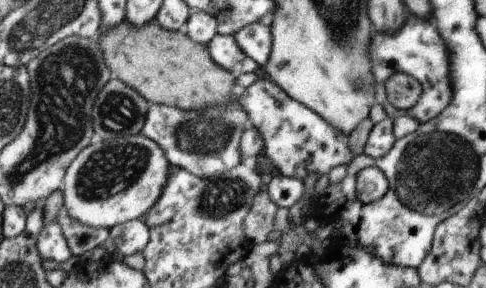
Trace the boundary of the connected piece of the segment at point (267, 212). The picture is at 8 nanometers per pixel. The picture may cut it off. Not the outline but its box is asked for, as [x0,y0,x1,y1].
[244,190,277,244]

